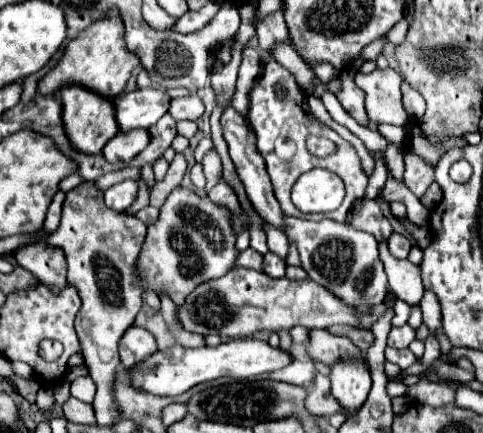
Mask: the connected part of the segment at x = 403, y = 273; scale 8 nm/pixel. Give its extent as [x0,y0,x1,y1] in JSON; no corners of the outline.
[380,242,424,306]

